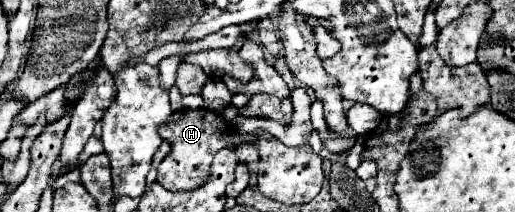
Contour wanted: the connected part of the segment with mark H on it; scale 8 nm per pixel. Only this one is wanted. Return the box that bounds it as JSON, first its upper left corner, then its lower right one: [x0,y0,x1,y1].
[156,109,234,191]

